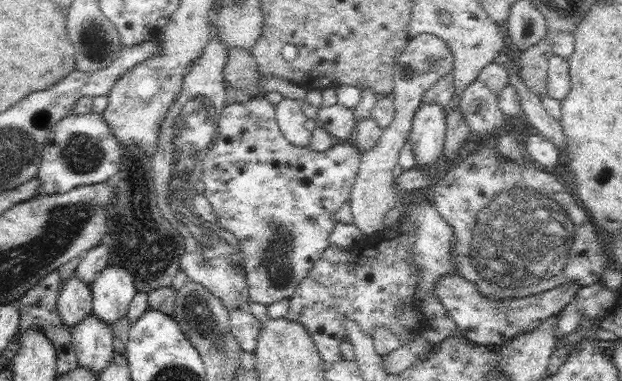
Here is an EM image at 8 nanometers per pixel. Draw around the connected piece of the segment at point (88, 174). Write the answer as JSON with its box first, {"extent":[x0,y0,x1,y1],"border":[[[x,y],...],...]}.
{"extent":[35,113,122,197],"border":[[[70,113],[53,125],[44,143],[39,172],[40,187],[35,197],[65,194],[84,184],[103,183],[121,168],[122,144],[114,136],[102,113]]]}

